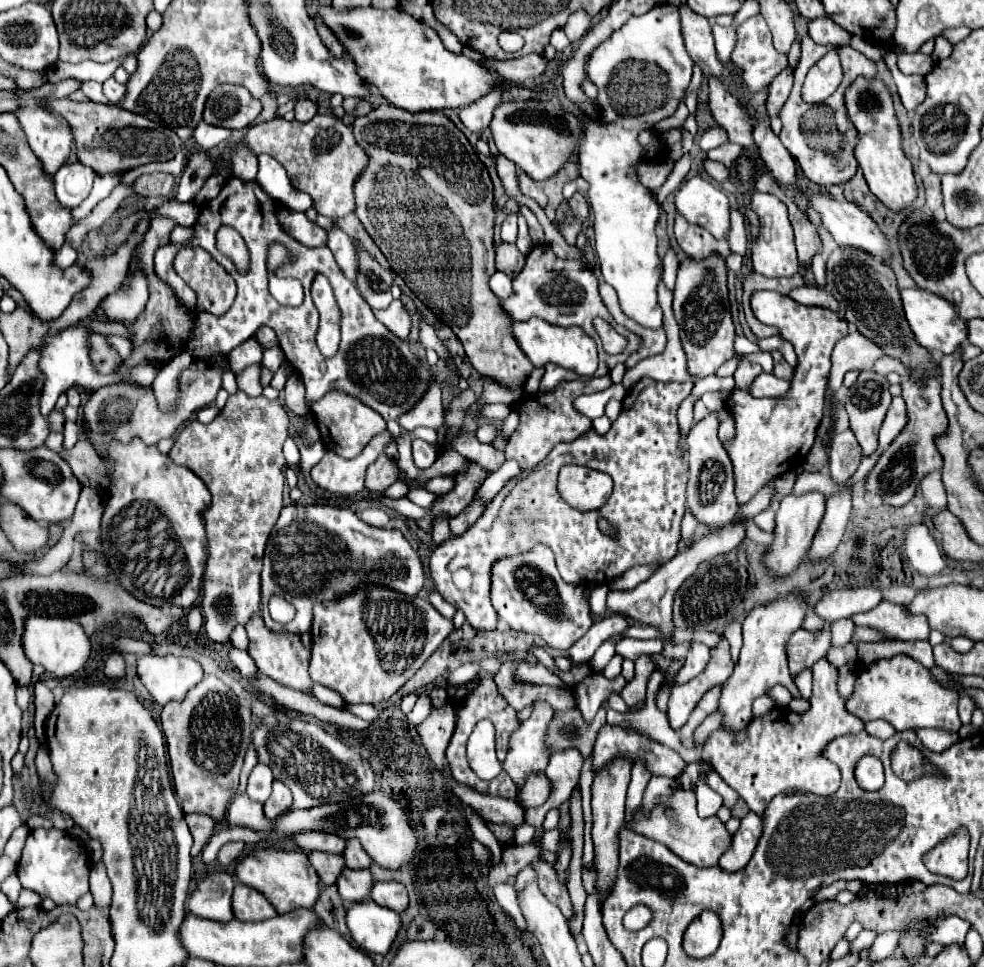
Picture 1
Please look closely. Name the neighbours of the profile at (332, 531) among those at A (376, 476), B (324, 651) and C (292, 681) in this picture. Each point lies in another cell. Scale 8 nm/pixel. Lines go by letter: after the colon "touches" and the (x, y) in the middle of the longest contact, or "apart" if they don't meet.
A: apart
B: touches (350, 589)
C: touches (278, 630)

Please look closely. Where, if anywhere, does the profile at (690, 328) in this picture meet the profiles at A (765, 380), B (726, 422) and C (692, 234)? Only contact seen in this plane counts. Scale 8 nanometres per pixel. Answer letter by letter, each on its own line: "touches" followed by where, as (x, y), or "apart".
A: apart
B: apart
C: touches (708, 256)

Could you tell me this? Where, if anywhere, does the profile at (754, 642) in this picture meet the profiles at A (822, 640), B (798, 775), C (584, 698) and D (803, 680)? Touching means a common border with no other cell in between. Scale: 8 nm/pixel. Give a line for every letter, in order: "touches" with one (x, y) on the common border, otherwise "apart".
A: touches (786, 651)
B: touches (729, 729)
C: apart
D: touches (797, 687)

